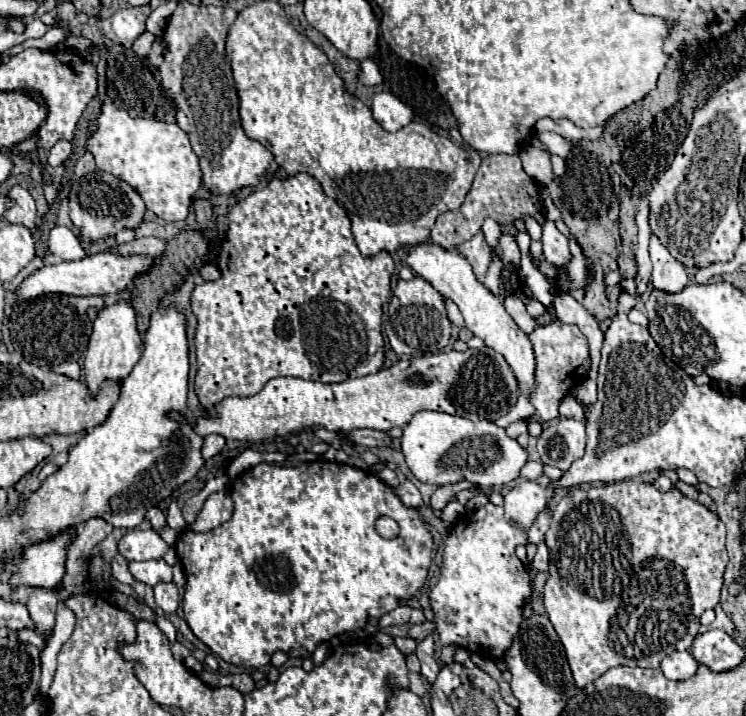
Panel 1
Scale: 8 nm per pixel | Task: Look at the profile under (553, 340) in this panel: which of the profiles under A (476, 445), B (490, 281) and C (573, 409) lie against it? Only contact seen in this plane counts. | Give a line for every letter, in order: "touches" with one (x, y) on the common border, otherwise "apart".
A: apart
B: apart
C: touches (558, 405)

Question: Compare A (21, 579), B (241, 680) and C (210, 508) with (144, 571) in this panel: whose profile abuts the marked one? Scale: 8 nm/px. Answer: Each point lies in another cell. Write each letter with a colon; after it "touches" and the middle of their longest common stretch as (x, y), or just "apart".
A: apart
B: apart
C: apart

